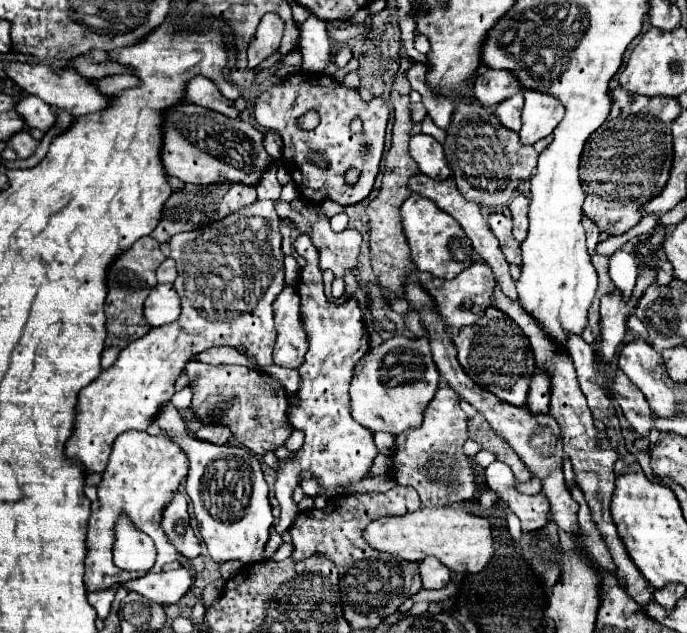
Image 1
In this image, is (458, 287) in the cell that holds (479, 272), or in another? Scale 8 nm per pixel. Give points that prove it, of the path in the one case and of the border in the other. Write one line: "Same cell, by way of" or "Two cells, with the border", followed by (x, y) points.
Same cell, by way of (468, 280)

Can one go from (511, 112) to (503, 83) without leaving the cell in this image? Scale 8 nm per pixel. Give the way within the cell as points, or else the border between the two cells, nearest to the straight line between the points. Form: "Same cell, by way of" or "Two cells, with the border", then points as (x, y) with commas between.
Two cells, with the border (495, 106), (499, 102), (505, 101), (506, 99), (513, 97), (515, 94), (522, 92)

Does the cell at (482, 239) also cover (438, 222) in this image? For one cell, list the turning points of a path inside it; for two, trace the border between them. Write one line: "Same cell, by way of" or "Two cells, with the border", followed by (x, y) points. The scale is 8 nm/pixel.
Two cells, with the border (426, 198), (434, 201), (443, 212), (448, 213), (448, 215), (451, 215), (458, 221), (463, 232), (466, 232), (468, 239), (470, 239), (474, 253)

